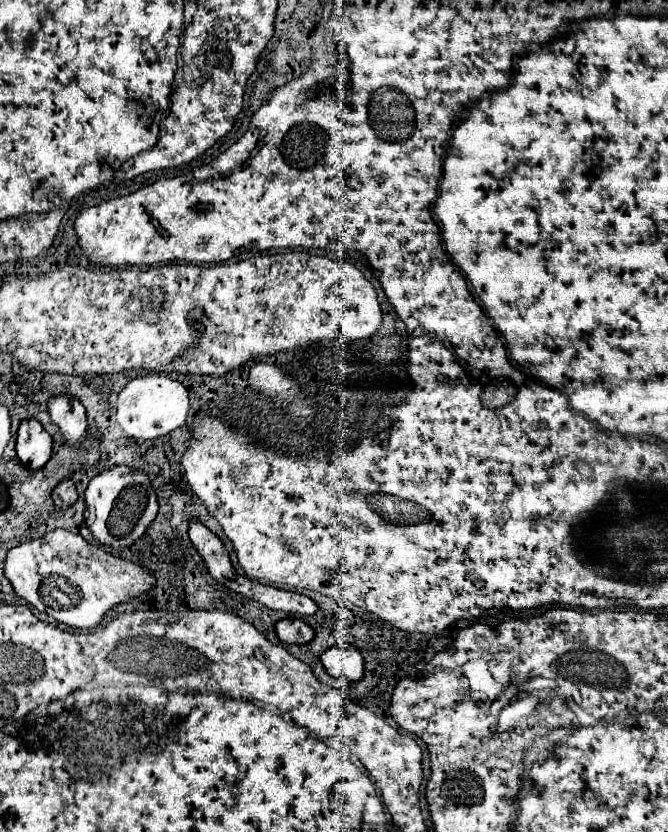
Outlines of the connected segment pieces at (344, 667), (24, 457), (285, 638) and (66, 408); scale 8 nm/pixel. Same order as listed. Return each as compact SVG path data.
M351 644L331 646L319 658L325 670L335 678L345 678L349 682L355 682L355 680L361 680L363 676L363 656Z
M27 420L19 428L15 452L23 466L29 470L41 470L45 462L51 458L51 436L37 420Z
M285 618L275 624L277 636L283 644L307 644L313 640L313 628L297 618Z
M55 396L49 400L51 420L59 426L59 432L67 446L79 448L87 438L85 408L77 398Z

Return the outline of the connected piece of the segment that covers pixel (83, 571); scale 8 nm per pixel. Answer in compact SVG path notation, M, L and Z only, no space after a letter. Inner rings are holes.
M53 530L41 538L15 546L7 552L5 576L17 596L39 612L71 628L93 628L121 602L139 596L155 584L155 578L141 566L107 554L101 546L87 544L79 534Z

